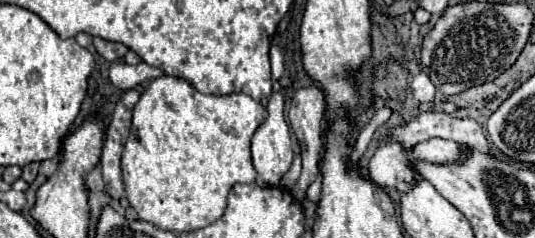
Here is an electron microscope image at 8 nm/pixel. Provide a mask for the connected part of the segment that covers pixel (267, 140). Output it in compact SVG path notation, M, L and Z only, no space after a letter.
M273 93L267 105L267 119L251 139L253 167L259 187L277 187L293 161L289 127L283 119L283 95Z

